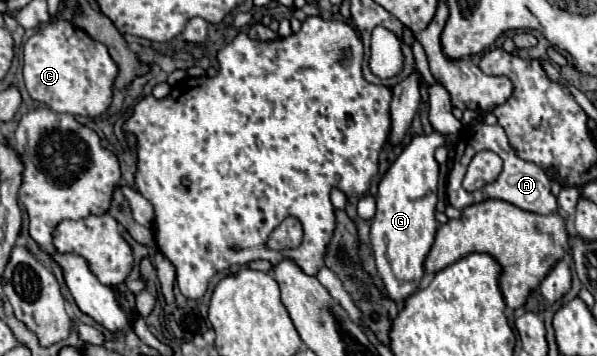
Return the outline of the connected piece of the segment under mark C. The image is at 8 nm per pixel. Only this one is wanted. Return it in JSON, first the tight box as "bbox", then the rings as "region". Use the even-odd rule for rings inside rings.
{"bbox":[24,21,118,117],"region":[[[70,21],[44,25],[24,45],[24,81],[30,97],[56,113],[82,117],[102,115],[112,101],[112,83],[118,73],[108,49]],[[68,35],[68,45],[66,45]]]}

